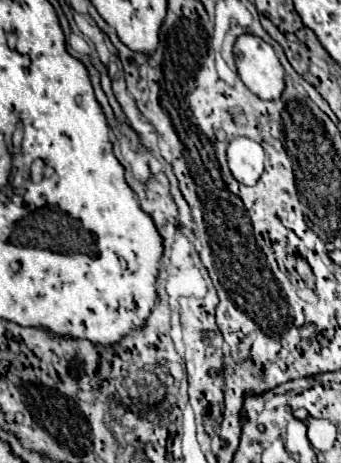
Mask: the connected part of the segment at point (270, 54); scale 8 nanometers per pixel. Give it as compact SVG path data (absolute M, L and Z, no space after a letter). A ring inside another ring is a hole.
M247 33L237 39L233 53L239 77L251 93L265 101L275 101L281 97L285 89L285 71L271 45Z

